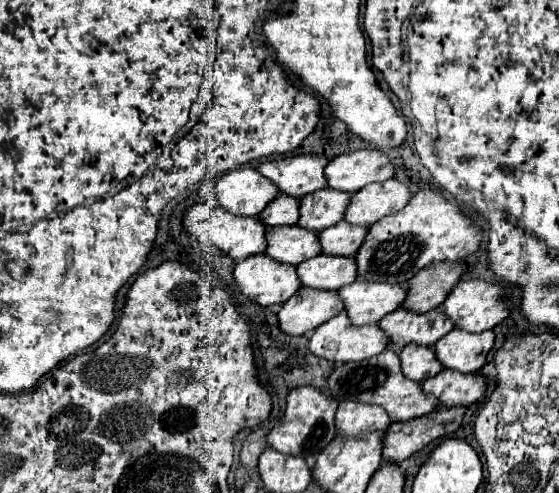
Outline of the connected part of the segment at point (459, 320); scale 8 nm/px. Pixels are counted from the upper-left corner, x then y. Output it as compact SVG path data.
M483 280L459 282L441 304L443 314L453 320L455 328L465 332L483 332L495 328L509 310L501 300L505 292Z

